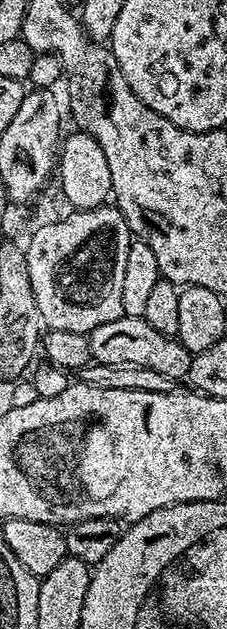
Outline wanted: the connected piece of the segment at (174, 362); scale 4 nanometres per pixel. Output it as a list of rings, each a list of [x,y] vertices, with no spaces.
[[[123,315],[111,323],[103,323],[99,327],[95,327],[92,333],[88,334],[88,339],[89,355],[96,364],[138,365],[139,367],[147,367],[151,371],[159,371],[159,375],[169,377],[172,381],[176,382],[180,382],[189,376],[189,368],[193,362],[193,354],[187,352],[176,337],[159,335],[159,331],[155,331],[155,327],[151,327],[151,323],[147,323],[144,317],[126,317]]]

